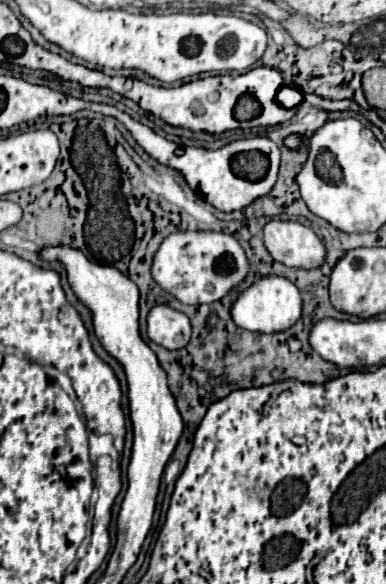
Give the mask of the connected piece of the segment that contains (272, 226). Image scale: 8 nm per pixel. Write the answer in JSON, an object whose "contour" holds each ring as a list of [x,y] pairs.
{"contour":[[[271,220],[263,228],[263,242],[271,258],[291,268],[317,268],[325,258],[317,234],[293,220]]]}

